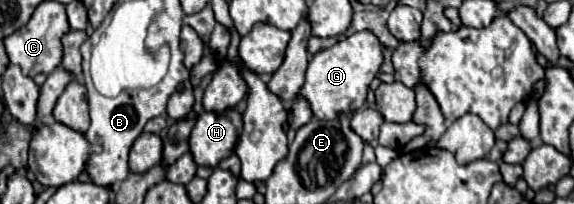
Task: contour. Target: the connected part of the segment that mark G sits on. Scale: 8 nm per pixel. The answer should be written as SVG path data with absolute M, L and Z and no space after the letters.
M369 30L355 32L353 36L339 40L335 46L321 50L313 56L307 68L307 78L301 88L301 96L309 102L313 114L321 120L331 120L341 114L353 114L365 106L371 80L379 74L383 64L383 44Z

